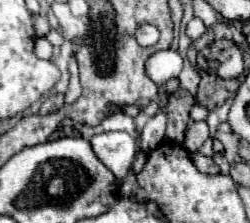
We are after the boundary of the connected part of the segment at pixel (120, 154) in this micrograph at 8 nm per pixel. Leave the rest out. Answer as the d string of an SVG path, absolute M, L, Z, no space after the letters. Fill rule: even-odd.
M107 132L93 136L89 142L95 156L115 174L117 184L121 186L133 164L139 138L133 138L127 132Z

